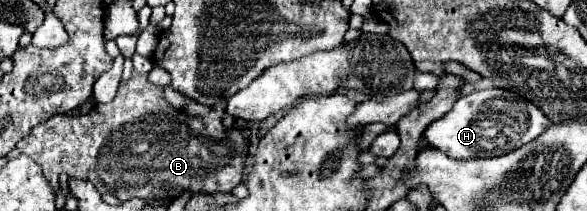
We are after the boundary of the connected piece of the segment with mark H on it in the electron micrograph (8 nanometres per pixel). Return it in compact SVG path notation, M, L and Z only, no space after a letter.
M495 87L461 97L455 103L453 111L433 121L425 129L423 137L431 147L443 151L451 159L471 159L471 157L485 159L485 157L499 157L519 149L521 145L541 135L541 131L545 131L545 127L549 125L551 121L545 119L539 107L521 99L519 95L513 95L511 91Z

